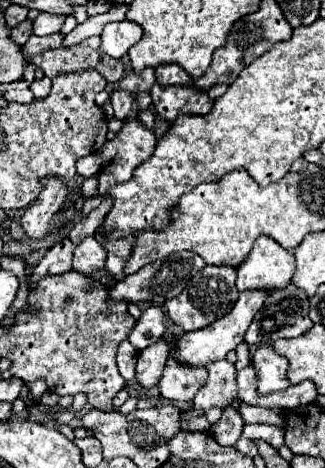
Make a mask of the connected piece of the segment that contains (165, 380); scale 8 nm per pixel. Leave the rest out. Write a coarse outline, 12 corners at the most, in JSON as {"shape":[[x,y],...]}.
{"shape":[[173,352],[159,382],[171,402],[191,402],[207,368],[177,364]]}

